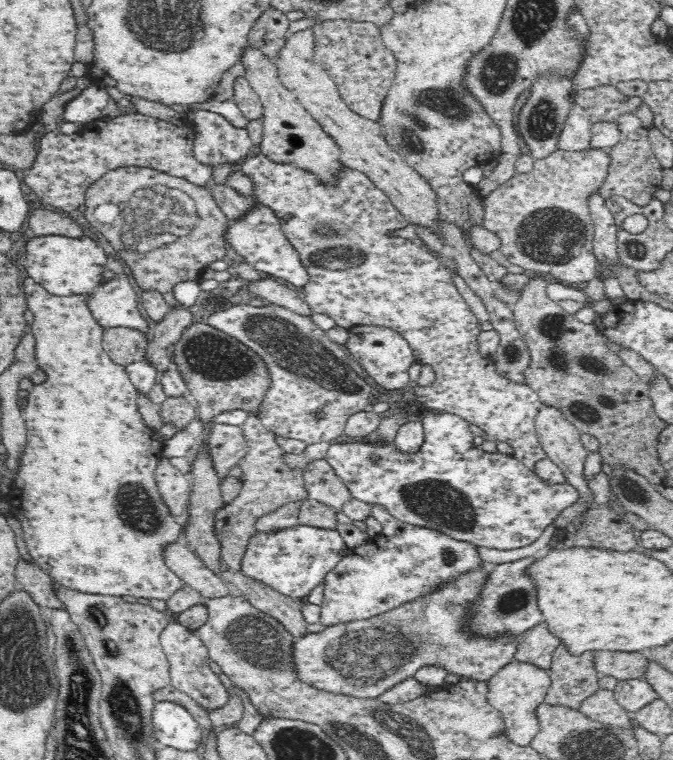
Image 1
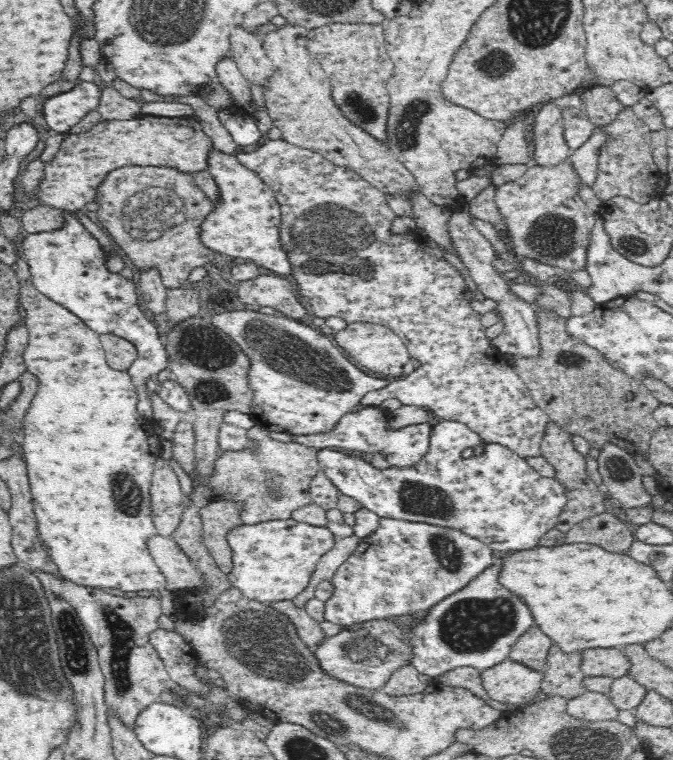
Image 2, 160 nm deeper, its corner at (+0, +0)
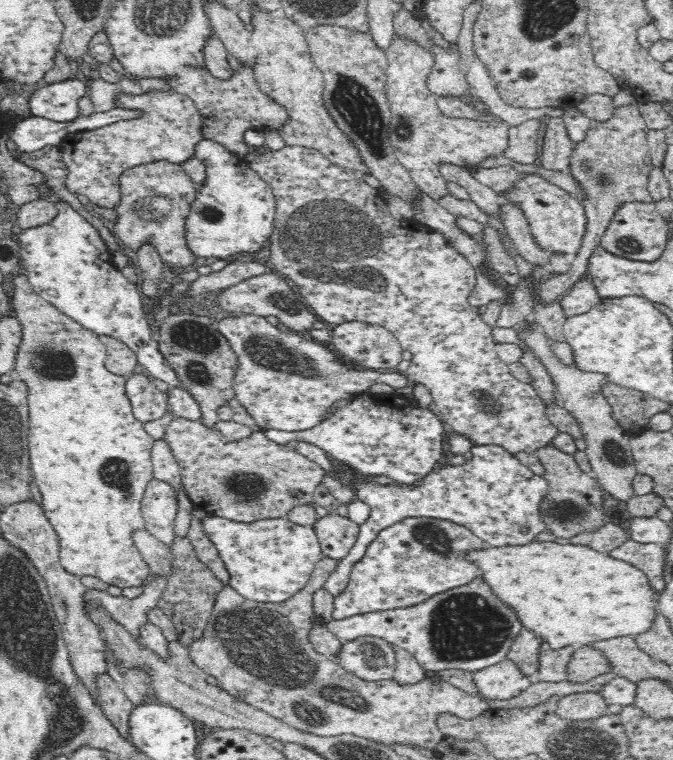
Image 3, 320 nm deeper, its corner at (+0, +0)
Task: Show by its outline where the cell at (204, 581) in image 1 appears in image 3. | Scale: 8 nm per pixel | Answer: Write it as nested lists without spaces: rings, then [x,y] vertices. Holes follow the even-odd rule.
[[[145,528],[132,530],[130,538],[152,574],[167,577],[172,557],[171,548],[152,536]]]

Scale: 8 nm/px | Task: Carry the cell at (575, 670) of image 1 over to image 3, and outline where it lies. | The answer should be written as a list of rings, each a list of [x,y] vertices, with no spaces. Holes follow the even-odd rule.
[[[543,641],[538,650],[538,670],[536,670],[535,679],[552,682],[563,680],[564,672],[568,670],[568,660],[572,658],[573,652],[574,649],[571,646],[554,650],[548,642]]]

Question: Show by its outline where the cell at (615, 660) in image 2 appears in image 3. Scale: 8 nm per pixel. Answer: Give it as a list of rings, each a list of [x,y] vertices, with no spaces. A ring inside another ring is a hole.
[[[584,646],[584,648],[578,648],[572,653],[563,680],[580,684],[610,671],[608,659],[600,649],[594,650],[594,648]]]

